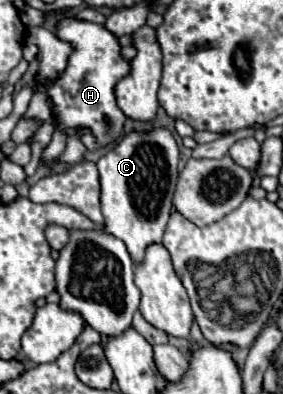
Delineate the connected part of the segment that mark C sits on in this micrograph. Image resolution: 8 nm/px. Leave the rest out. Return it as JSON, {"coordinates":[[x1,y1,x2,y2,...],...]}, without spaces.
{"coordinates":[[151,128,149,132,133,130,97,162,101,176,101,210,105,216,103,228,125,242,135,262,141,260,149,244,161,242,173,208,171,200,177,182,177,164,179,148,167,128]]}

